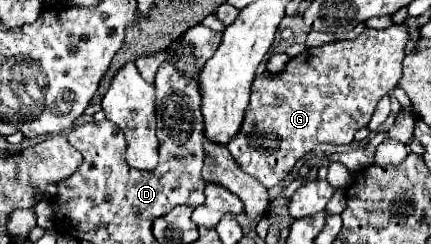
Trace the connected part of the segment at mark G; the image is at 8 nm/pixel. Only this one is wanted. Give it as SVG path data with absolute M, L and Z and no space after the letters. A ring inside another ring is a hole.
M405 24L385 30L365 28L355 40L305 48L279 74L257 74L241 132L229 142L239 168L249 168L265 188L273 188L315 146L351 144L355 132L369 124L377 102L397 86L407 40Z

